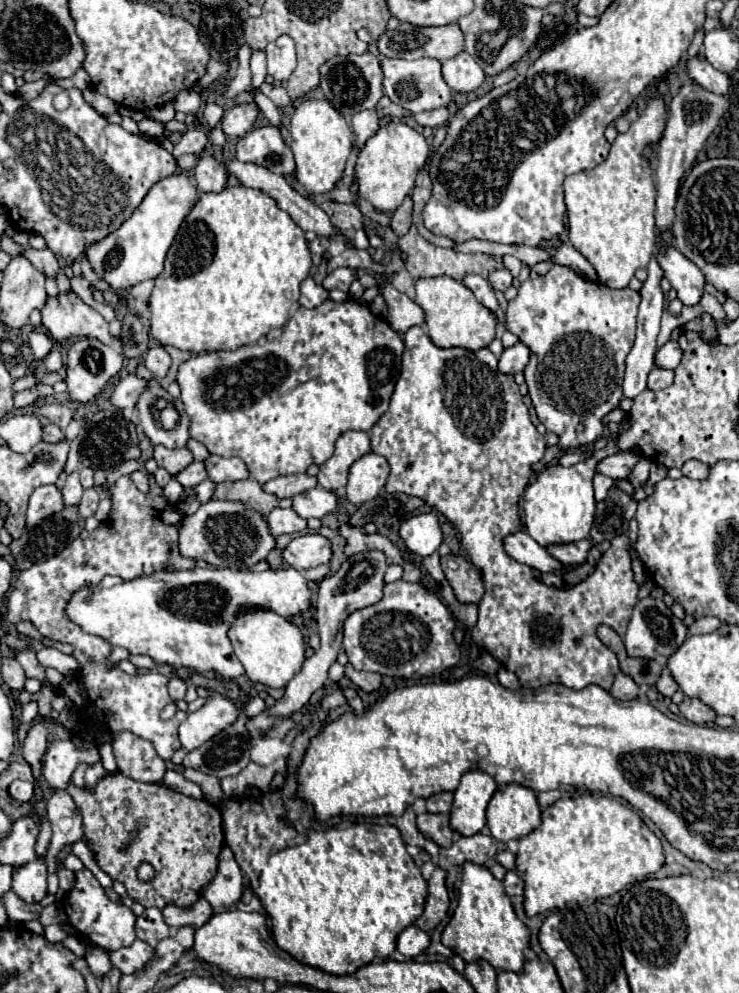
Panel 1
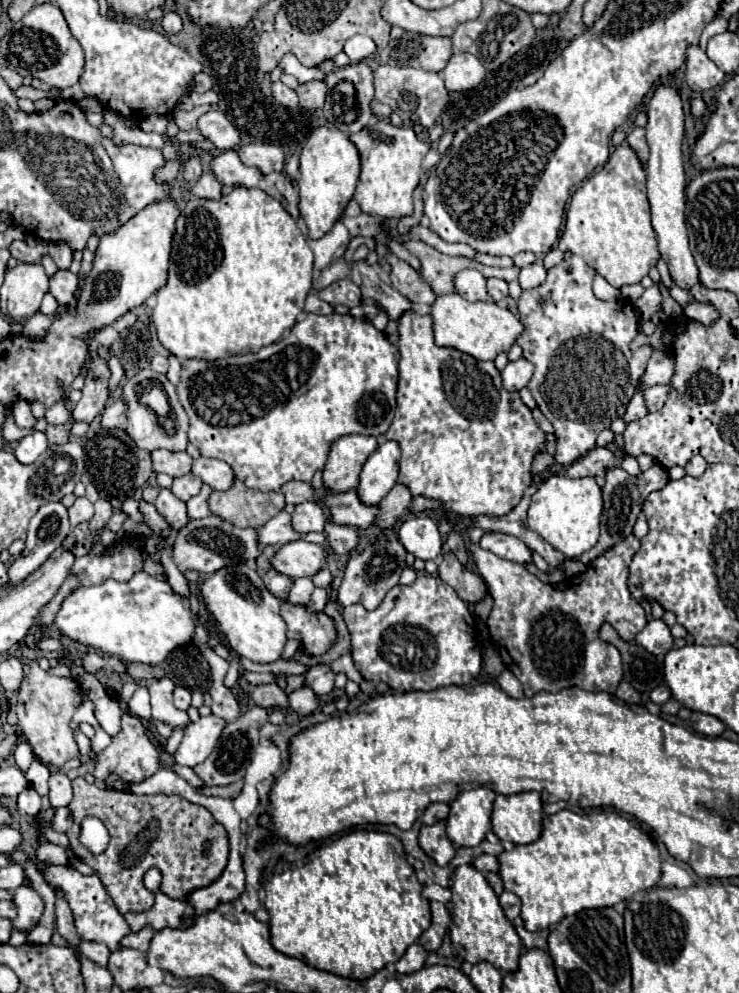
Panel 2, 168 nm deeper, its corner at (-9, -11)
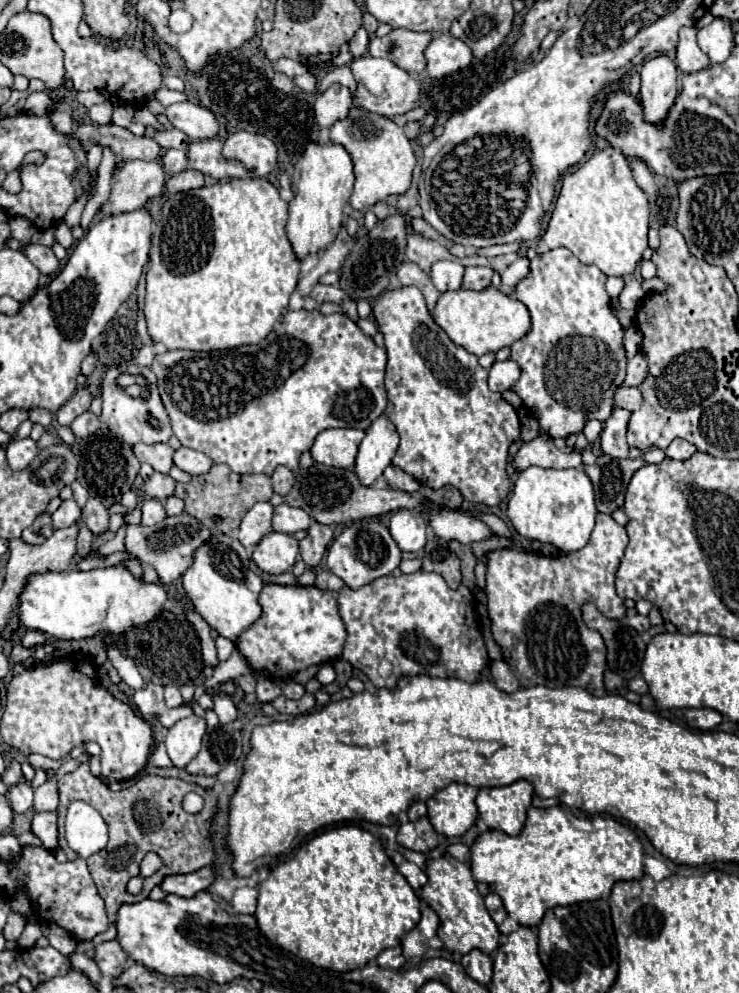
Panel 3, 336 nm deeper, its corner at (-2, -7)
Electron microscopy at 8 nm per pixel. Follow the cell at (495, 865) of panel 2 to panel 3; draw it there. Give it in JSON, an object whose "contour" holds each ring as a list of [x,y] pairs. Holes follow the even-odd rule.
{"contour":[[[451,844],[447,848],[447,854],[453,856],[455,860],[459,860],[459,862],[469,862],[469,858],[471,858],[469,846],[465,846],[465,844]]]}

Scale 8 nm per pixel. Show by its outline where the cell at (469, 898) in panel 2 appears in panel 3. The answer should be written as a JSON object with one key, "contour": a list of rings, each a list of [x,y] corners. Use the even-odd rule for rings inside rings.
{"contour":[[[441,856],[437,860],[433,860],[433,858],[427,860],[423,872],[427,876],[427,884],[423,884],[419,888],[419,898],[425,900],[437,912],[437,916],[441,920],[437,936],[443,940],[445,948],[449,952],[461,952],[461,954],[467,954],[473,948],[477,948],[485,954],[493,954],[499,946],[501,934],[497,930],[497,924],[487,914],[483,896],[479,894],[479,890],[475,886],[471,868],[465,862],[453,860],[451,856]]]}

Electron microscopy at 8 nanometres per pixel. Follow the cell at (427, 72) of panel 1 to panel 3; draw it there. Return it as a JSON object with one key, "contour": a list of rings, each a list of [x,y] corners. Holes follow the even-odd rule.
{"contour":[[[365,54],[365,56],[355,58],[351,62],[351,72],[353,72],[355,82],[357,82],[357,90],[353,92],[353,100],[361,108],[375,112],[379,116],[385,116],[385,118],[393,118],[393,116],[405,114],[417,106],[419,92],[421,92],[419,80],[415,76],[407,74],[403,68],[395,66],[391,60],[373,58],[373,56]]]}

